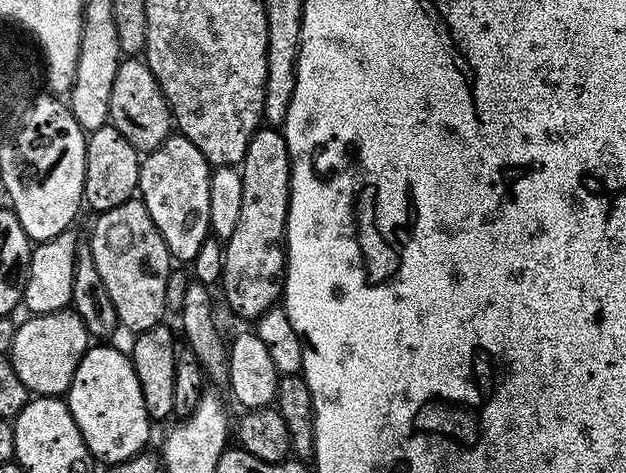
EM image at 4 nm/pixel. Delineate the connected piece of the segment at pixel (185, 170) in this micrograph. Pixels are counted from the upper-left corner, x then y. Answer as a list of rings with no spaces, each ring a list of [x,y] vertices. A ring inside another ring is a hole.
[[[178,132],[172,133],[142,159],[137,194],[149,216],[153,216],[153,224],[157,224],[157,232],[161,232],[176,263],[191,264],[209,237],[209,180],[212,169],[205,156],[201,156],[197,144]]]

